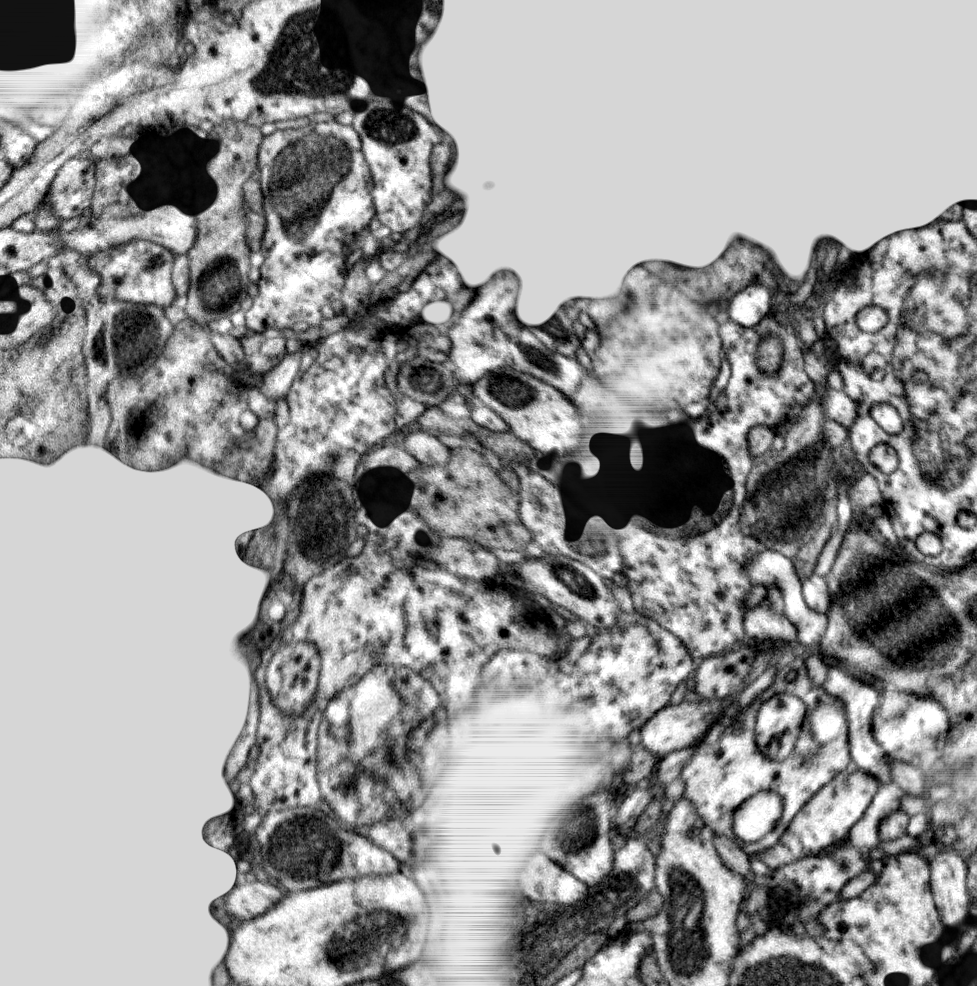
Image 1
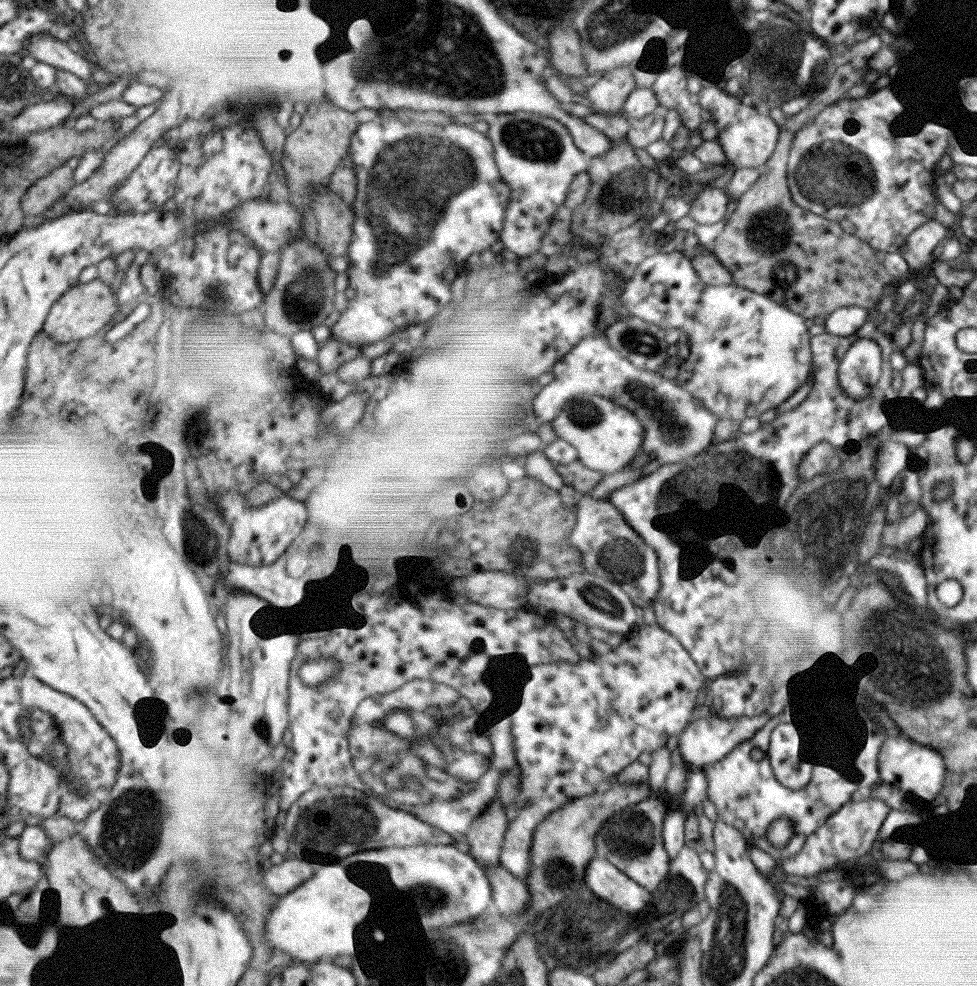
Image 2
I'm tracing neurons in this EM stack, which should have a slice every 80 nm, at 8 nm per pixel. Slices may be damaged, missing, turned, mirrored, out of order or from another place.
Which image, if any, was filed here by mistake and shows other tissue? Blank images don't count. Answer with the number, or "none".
none

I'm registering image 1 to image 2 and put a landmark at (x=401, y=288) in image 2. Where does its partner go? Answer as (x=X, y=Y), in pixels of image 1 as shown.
(x=304, y=272)

